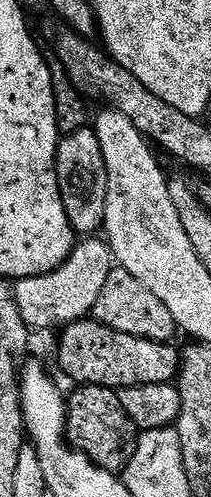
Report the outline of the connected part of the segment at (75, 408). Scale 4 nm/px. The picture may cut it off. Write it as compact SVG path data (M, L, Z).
M98 385L74 388L65 406L65 435L74 449L87 455L101 469L120 474L135 455L139 430L136 423L123 411L120 392Z

